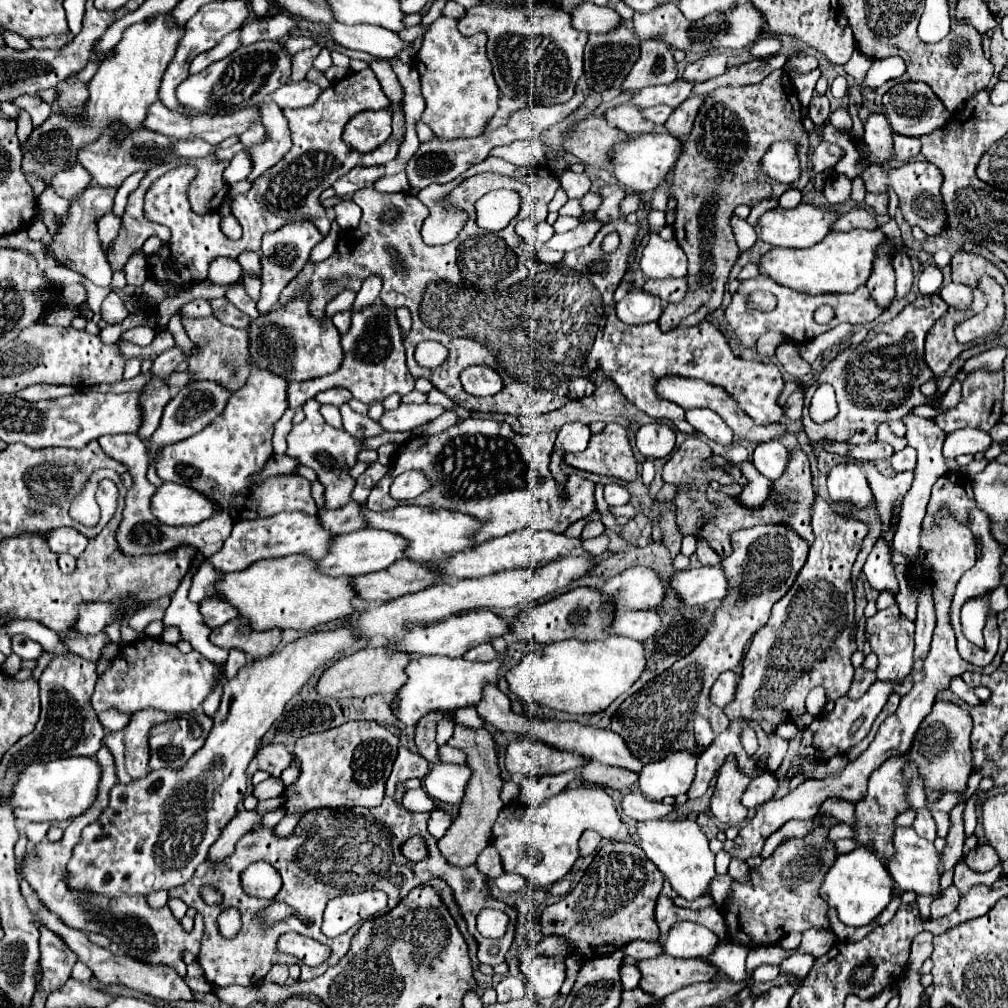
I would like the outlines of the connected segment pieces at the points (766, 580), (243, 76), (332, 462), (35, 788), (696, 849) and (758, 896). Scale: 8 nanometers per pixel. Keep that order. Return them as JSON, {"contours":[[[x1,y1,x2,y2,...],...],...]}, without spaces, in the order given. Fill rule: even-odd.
{"contours":[[[785,523,757,525,733,533,733,553,721,563,725,573,729,573,729,597,725,597,723,605,715,611,709,633,689,657,677,661,665,673,629,695,611,719,611,731,623,737,633,757,649,765,667,757,667,751,693,749,695,735,691,725,697,717,709,719,715,735,729,729,727,715,709,701,709,691,723,671,741,665,747,641,767,623,771,607,789,591,807,561,807,551,807,541]],[[259,41,247,47,239,47,229,57,209,65,203,73,189,75,177,87,177,101,205,115,231,115,245,107,261,105,275,89,283,87,291,75,291,59,283,45,273,41]],[[309,399,307,405,303,407,303,411,305,411,305,419,299,425,293,425,291,433,287,435,285,455,295,457,299,461,299,465,311,467,317,473,319,481,325,487,327,509,337,509,351,499,351,491,355,485,355,479,349,477,349,467,355,465,355,457,359,453,357,439,349,437,349,433,345,433,341,429,327,425,319,413,319,403,315,399],[339,467,341,467,341,471,339,471]],[[67,757,49,763,29,765,25,773,21,773,13,791,15,817,27,821,63,821,79,817,97,799,99,781,101,765,95,757]],[[641,821,639,845,671,883,675,893,687,901,709,895,709,885,715,879,715,853,709,849,709,839,695,821]],[[823,817,821,819,821,829,815,829,809,837,803,839,789,839,785,843,781,843,775,853,771,857,767,857,763,861,761,867,751,869,751,881,749,883,733,883,733,891,731,891,731,899,727,901,727,907,723,909,723,917,727,923,727,931,729,937,735,943,747,945,747,947,755,947,755,945,773,945,779,943,787,933,791,931,799,931,803,933,809,927,825,927,829,929,827,923,827,909,829,905,825,905,825,901,819,895,819,885,821,885,821,877,825,877,829,865,833,865,837,853,833,849,833,841,827,839,827,831,829,827,833,827,837,823,837,819,833,817]]]}

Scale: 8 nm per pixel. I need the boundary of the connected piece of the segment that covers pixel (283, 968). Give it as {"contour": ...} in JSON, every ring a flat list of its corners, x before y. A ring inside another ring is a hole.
{"contour":[[273,965,271,971,267,973,265,981,271,981,271,983,285,983,289,977,289,971,287,971,287,965]]}

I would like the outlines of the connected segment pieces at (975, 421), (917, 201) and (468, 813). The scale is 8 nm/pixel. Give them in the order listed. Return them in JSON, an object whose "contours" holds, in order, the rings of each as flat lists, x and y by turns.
{"contours":[[[985,369,973,371,963,381,961,393,963,393,963,399,953,411,931,417,931,421,935,425,939,425,945,433,951,433,955,429,963,429,963,427,975,427,981,431,989,431,1001,419,1001,397,1003,397,1003,373,1001,373,1001,369,999,371]],[[913,161,895,169,885,169,881,165,869,165,863,171,863,181,869,193,887,193,887,189,895,191,899,197,899,207,909,225,919,225,927,235,935,237,941,233,941,225,945,225,945,211,941,209,941,181,943,175,929,161]],[[455,725,455,733,449,739,449,745,461,747,467,753,467,765,473,771,473,777,467,785,459,815,453,819,451,827,447,833,439,839,439,851,447,861,453,865,471,865,475,863,477,855,489,845,493,837,493,825,497,821,499,811,505,807,503,801,499,799,501,791,501,777,499,777,499,767,497,767,497,753,495,753,495,743,489,731,485,729,467,729,463,725]]]}

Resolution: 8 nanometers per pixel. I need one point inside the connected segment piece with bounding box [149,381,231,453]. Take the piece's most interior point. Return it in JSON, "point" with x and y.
{"point":[196,405]}

